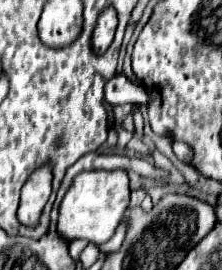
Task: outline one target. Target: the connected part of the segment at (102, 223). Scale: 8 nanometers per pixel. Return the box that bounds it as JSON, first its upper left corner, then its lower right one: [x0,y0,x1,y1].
[57,169,129,243]

